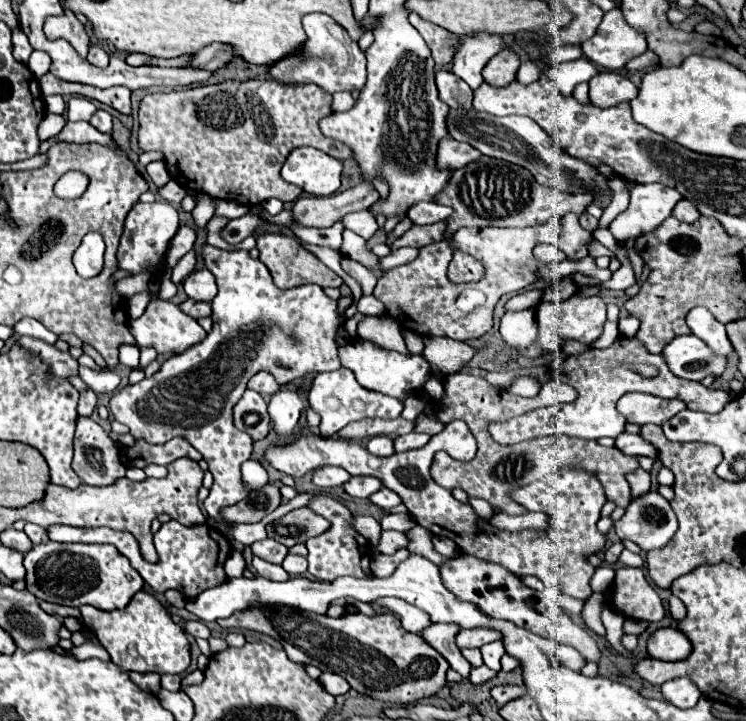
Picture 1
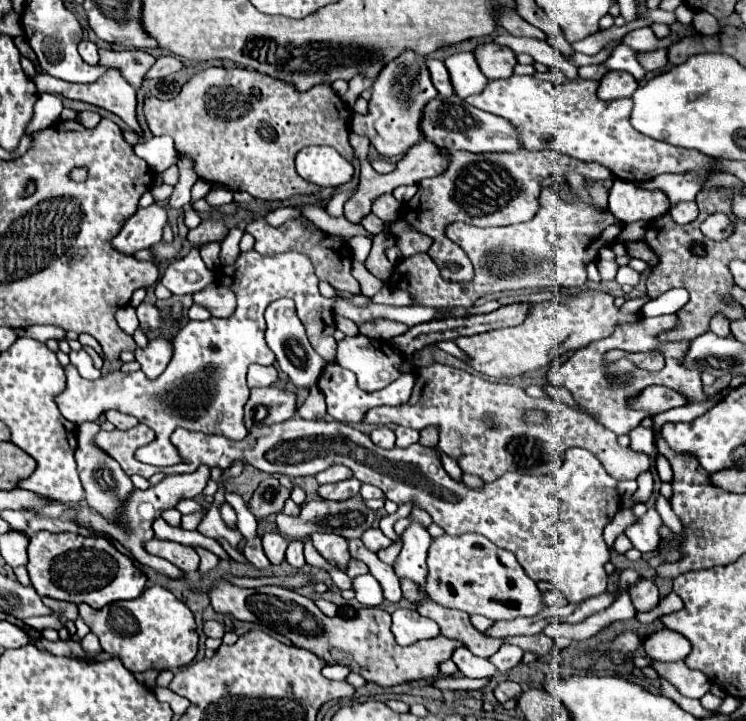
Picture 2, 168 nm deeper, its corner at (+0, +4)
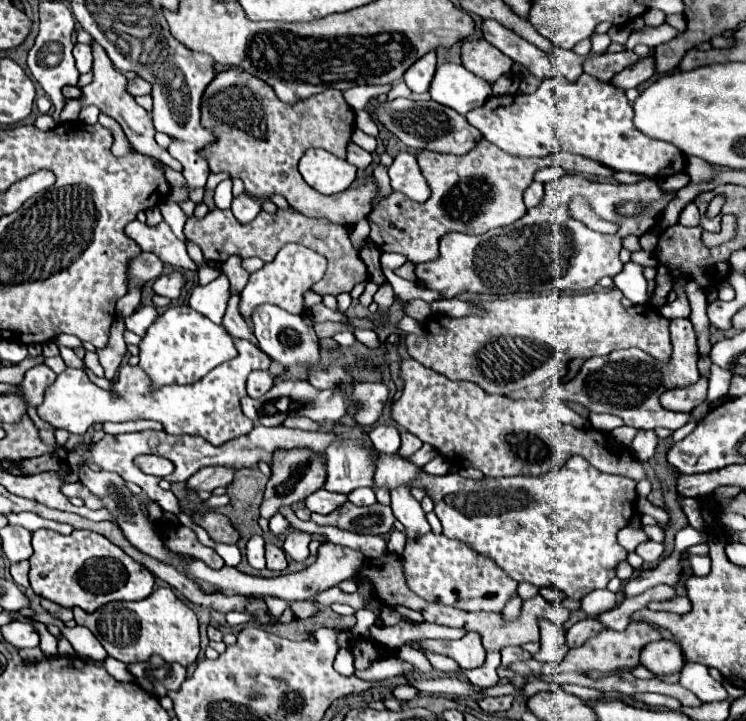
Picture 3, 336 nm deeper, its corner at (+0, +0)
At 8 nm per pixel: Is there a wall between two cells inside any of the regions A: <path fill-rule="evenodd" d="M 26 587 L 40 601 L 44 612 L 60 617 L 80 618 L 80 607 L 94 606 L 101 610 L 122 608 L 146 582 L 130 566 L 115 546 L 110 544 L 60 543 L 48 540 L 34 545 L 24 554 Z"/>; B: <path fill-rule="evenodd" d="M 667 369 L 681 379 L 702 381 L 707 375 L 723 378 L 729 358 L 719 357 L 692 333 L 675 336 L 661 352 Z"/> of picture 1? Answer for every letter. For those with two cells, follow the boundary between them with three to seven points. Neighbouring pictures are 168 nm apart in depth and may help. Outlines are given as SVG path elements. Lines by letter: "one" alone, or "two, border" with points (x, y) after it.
A: two, border (40, 601), (45, 600), (79, 607)
B: one

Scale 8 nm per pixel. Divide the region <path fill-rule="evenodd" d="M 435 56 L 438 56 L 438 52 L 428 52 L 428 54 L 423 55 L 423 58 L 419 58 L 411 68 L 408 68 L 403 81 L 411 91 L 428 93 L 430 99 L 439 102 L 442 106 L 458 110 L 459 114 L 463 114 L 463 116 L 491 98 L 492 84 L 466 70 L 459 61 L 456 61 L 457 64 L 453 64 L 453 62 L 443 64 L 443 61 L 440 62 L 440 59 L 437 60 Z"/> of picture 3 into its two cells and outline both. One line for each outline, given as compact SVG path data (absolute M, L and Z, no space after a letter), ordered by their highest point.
M431 51L419 58L411 68L408 68L404 74L403 81L407 87L415 93L429 93L432 78L439 65L440 59L437 60L438 52Z
M439 62L428 95L442 106L449 106L466 116L491 98L492 84L466 70L461 62L456 63Z

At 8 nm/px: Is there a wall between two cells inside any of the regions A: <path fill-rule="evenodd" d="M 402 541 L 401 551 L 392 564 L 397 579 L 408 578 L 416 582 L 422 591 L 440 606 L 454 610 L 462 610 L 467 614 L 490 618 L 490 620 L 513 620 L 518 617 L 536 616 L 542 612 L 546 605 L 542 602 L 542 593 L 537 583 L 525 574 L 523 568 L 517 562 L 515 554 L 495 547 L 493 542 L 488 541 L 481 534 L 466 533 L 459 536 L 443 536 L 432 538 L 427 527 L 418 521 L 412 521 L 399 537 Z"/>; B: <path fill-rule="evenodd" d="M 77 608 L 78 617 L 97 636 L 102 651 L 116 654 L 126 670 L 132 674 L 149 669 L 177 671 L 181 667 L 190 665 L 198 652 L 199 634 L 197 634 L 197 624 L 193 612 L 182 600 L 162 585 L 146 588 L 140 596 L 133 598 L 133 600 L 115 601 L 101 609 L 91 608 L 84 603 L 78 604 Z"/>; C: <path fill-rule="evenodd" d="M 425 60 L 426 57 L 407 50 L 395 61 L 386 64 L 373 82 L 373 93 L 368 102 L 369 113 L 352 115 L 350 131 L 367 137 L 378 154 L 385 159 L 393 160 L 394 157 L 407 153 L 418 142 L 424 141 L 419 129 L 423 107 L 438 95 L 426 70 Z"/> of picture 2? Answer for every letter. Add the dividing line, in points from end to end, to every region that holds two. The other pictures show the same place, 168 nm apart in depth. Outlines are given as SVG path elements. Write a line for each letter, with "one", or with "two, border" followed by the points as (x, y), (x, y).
A: two, border (432, 538), (426, 551), (426, 576), (423, 579), (422, 589)
B: one
C: one

